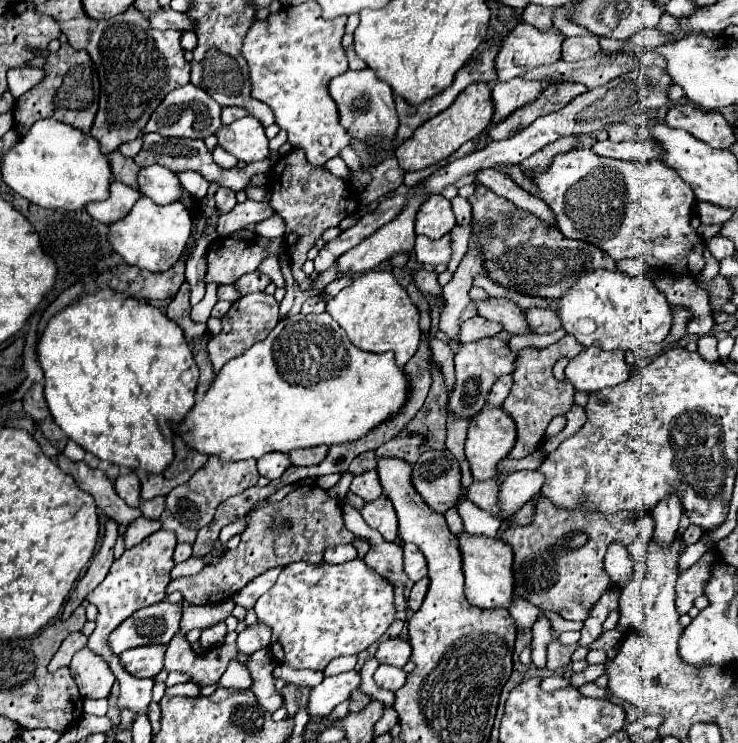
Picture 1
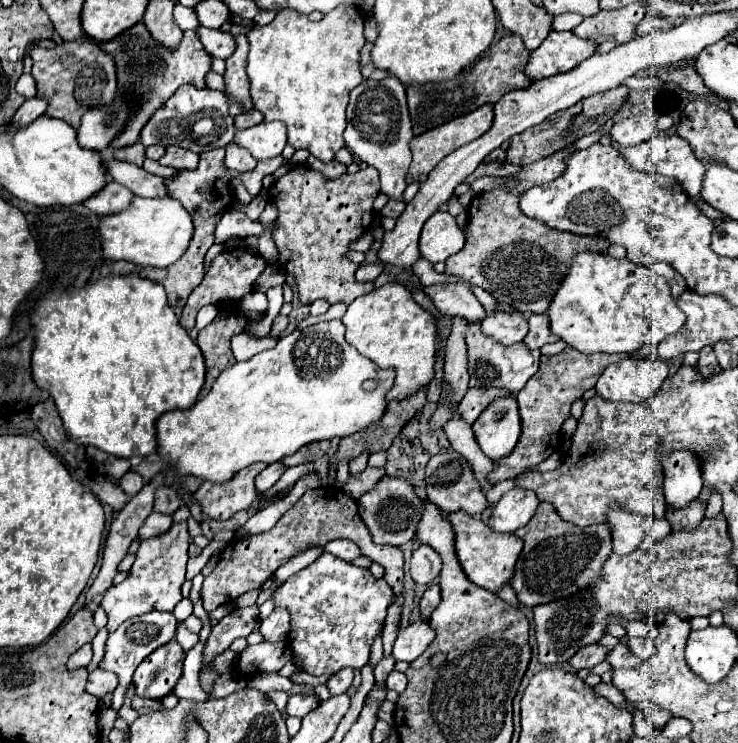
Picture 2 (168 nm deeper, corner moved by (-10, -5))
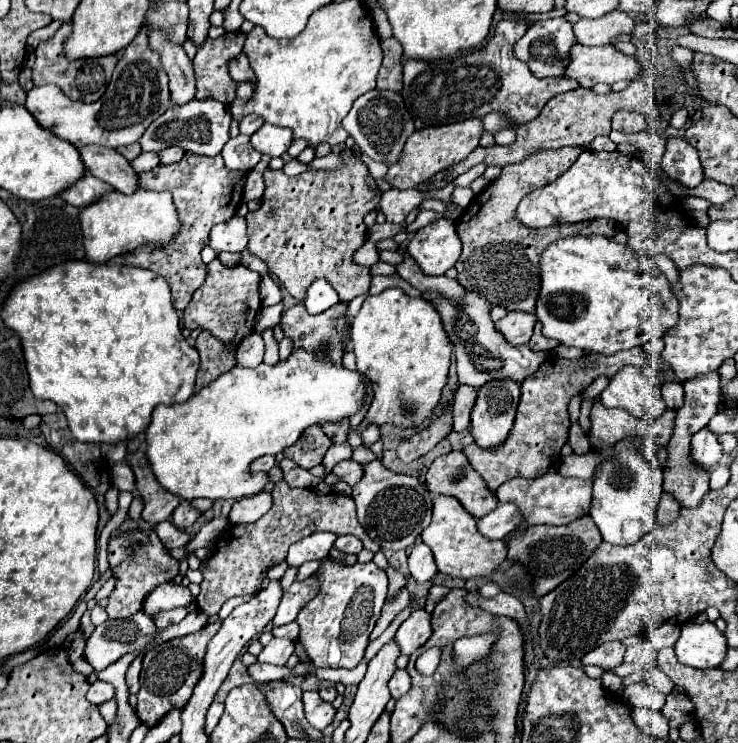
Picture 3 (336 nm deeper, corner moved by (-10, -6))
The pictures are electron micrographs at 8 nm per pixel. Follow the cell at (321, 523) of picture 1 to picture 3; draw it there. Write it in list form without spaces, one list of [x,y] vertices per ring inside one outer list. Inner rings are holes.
[[[285,480],[277,482],[273,488],[273,508],[253,524],[229,526],[215,542],[215,554],[209,568],[203,570],[201,594],[197,596],[197,606],[207,614],[215,616],[223,602],[233,596],[253,594],[265,580],[269,568],[287,558],[287,550],[299,538],[313,532],[333,532],[337,536],[353,534],[371,552],[379,552],[379,544],[373,542],[355,516],[355,502],[351,496],[339,492],[317,494],[311,488],[289,488]]]

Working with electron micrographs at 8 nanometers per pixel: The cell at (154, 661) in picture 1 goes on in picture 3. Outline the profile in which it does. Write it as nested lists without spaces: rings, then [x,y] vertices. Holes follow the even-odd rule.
[[[221,620],[215,624],[207,624],[203,630],[183,636],[183,638],[173,638],[167,642],[157,644],[155,648],[149,650],[143,658],[143,670],[141,670],[141,690],[137,694],[137,714],[143,724],[155,726],[169,710],[173,708],[183,708],[195,688],[195,682],[201,678],[201,660],[207,648],[207,642],[213,638],[213,634],[219,630]]]

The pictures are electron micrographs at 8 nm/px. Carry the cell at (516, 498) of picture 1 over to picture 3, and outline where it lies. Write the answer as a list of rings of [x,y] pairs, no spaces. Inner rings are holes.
[[[499,502],[493,512],[477,520],[477,526],[483,536],[491,540],[501,540],[519,526],[519,520],[521,514],[519,508],[515,508],[515,502]]]

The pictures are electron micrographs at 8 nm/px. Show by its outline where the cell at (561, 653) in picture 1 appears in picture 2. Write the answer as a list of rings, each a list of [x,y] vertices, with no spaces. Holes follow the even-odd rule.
[[[591,645],[591,647],[587,647],[587,649],[581,649],[579,653],[575,653],[575,657],[569,661],[571,663],[571,667],[575,667],[577,671],[579,669],[585,669],[585,667],[595,667],[597,663],[601,663],[601,661],[605,661],[607,659],[607,655],[609,655],[609,647],[603,647],[603,645]]]

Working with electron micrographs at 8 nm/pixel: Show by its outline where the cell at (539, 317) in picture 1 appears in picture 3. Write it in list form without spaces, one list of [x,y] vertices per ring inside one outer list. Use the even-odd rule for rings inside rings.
[[[537,320],[533,338],[531,338],[531,342],[529,342],[529,348],[531,348],[531,350],[543,350],[543,352],[547,352],[547,350],[553,350],[557,344],[559,344],[559,342],[549,340],[549,338],[545,338],[545,336],[541,334],[541,326],[539,326],[539,320]]]

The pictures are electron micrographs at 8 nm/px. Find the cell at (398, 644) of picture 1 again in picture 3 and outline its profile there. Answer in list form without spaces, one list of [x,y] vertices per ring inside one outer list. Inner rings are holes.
[[[413,610],[411,616],[399,626],[395,634],[395,644],[399,646],[401,654],[411,656],[431,638],[431,634],[431,616],[425,610]]]

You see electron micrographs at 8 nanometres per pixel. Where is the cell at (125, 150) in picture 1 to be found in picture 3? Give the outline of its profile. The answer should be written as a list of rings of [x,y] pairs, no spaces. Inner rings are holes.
[[[169,146],[165,150],[159,152],[159,158],[161,158],[161,164],[173,164],[173,162],[179,162],[183,158],[185,150],[179,148],[179,146]]]

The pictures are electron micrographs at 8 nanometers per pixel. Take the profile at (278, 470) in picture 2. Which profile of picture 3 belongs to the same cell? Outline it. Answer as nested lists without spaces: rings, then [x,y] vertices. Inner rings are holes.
[[[293,350],[287,360],[279,360],[275,366],[261,362],[257,368],[235,366],[227,374],[221,374],[215,382],[205,386],[199,394],[193,394],[183,404],[163,406],[153,410],[153,422],[145,430],[149,444],[147,458],[151,470],[165,490],[171,494],[193,500],[193,498],[245,498],[258,494],[269,482],[267,472],[252,472],[249,465],[265,454],[279,454],[287,446],[293,446],[303,430],[311,426],[323,426],[327,422],[341,422],[343,418],[355,416],[363,410],[367,384],[357,370],[349,370],[343,364],[337,366],[327,356],[319,356],[309,350]]]

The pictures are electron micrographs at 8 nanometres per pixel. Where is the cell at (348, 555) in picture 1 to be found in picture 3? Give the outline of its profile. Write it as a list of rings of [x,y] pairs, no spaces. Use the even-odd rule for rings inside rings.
[[[339,536],[335,540],[335,548],[341,550],[341,552],[345,552],[345,554],[359,554],[363,550],[363,544],[355,536]]]

